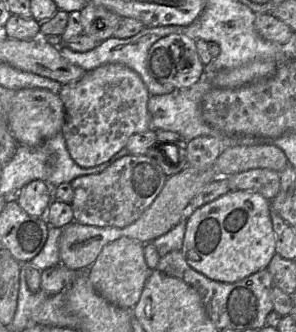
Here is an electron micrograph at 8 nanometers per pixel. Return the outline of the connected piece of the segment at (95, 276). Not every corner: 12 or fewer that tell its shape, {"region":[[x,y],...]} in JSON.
{"region":[[121,237],[88,269],[95,291],[133,309],[151,270],[144,243]]}

